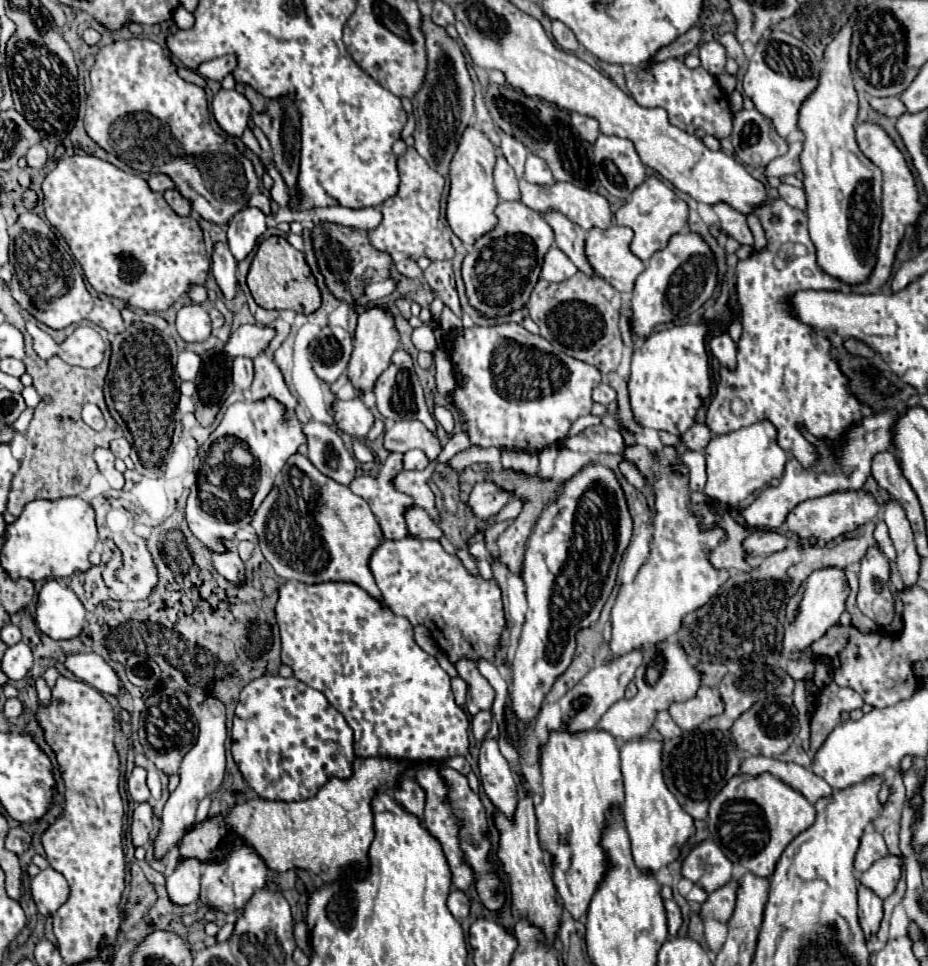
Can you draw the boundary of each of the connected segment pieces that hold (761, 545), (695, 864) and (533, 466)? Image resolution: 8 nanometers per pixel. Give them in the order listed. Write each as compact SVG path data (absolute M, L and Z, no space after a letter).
M755 529L755 531L751 531L747 535L747 539L743 539L743 551L747 553L747 559L783 551L785 545L787 545L787 537L783 537L783 535L775 533L775 531Z
M703 841L685 857L681 873L711 893L731 879L731 869L731 861L723 851L713 841Z
M503 451L503 469L523 473L527 477L535 477L539 473L539 457L529 451Z

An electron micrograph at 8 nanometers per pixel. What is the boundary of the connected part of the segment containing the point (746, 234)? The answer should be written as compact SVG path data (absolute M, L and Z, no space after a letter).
M719 201L719 203L711 205L711 207L713 207L715 215L719 217L721 229L723 229L727 235L735 237L739 243L753 245L753 235L751 235L747 223L745 223L745 215L741 215L739 211L735 211L731 205L727 205L727 203L723 203L723 201Z

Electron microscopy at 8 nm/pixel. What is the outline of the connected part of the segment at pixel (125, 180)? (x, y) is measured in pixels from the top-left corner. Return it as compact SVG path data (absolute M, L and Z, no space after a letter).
M71 155L59 159L57 167L45 177L43 195L49 223L63 235L97 293L121 299L125 305L147 313L161 313L187 293L191 285L205 285L211 261L203 245L199 221L177 215L163 199L163 193L153 191L143 177L127 173L95 155Z

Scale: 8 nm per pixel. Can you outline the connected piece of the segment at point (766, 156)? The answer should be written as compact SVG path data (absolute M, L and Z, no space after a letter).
M741 109L733 117L731 141L735 155L749 167L765 167L771 159L785 155L789 149L787 139L783 139L775 131L771 119L757 109Z

